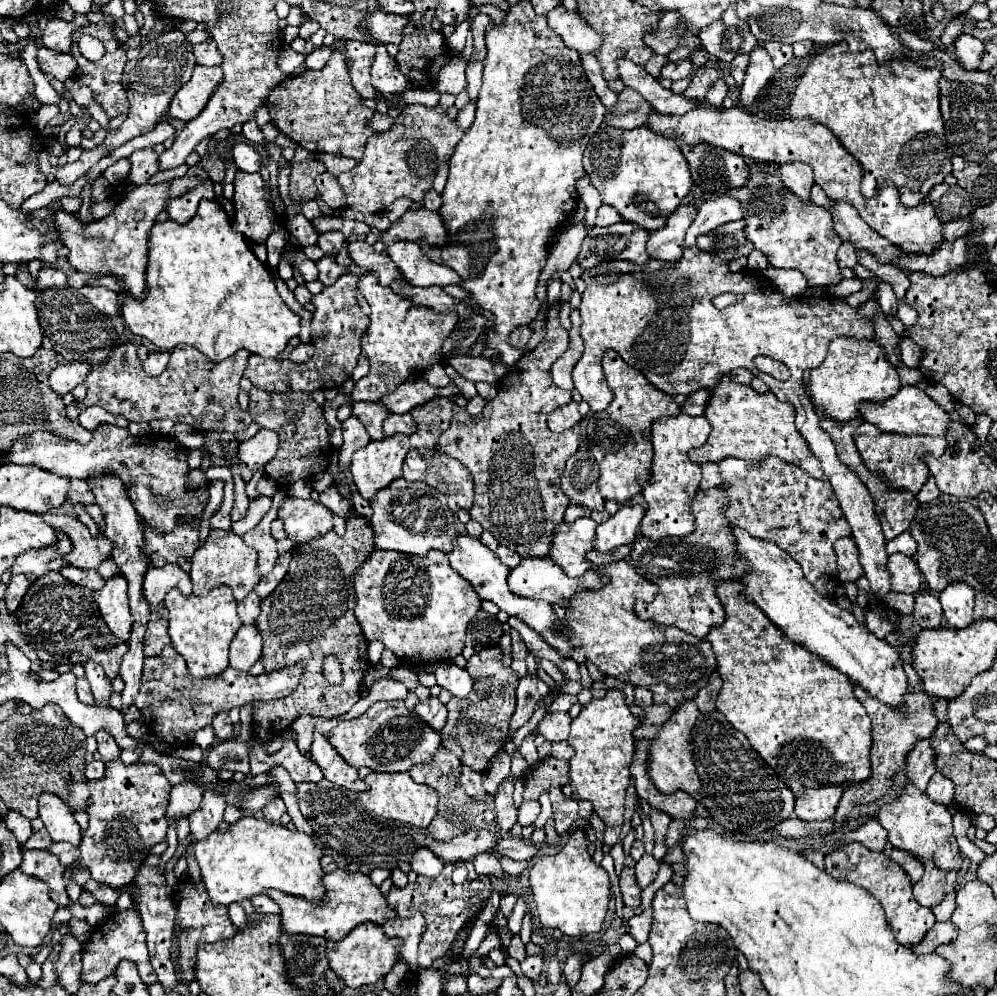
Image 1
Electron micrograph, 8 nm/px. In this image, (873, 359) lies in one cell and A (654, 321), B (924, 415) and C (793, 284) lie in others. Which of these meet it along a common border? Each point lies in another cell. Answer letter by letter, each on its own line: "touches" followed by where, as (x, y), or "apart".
A: touches (832, 339)
B: touches (876, 401)
C: apart

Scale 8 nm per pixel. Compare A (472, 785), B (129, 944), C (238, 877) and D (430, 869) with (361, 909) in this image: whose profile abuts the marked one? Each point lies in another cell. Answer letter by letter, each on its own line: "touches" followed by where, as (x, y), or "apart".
A: apart
B: apart
C: touches (301, 895)
D: apart

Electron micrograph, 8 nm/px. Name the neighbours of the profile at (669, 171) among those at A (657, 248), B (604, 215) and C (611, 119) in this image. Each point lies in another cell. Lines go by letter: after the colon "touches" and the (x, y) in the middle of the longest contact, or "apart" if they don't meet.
A: touches (666, 219)
B: touches (615, 209)
C: touches (624, 128)

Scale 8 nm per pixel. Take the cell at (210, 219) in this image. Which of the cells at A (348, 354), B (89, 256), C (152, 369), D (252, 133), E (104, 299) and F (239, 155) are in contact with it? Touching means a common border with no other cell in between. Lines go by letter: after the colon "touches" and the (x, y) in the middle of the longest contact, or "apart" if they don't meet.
A: touches (263, 356)
B: touches (146, 267)
C: touches (161, 349)
D: apart
E: touches (121, 311)
F: apart

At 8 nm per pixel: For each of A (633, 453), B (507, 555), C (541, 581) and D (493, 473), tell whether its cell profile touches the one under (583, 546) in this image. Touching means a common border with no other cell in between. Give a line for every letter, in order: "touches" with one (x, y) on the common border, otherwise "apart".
A: apart
B: apart
C: touches (565, 571)
D: touches (553, 536)

